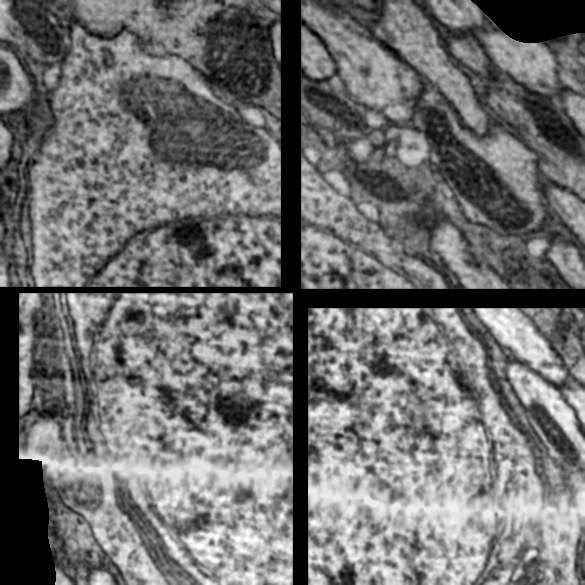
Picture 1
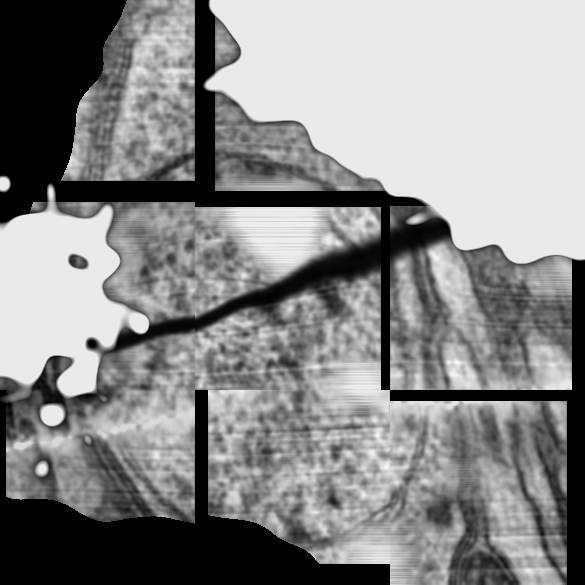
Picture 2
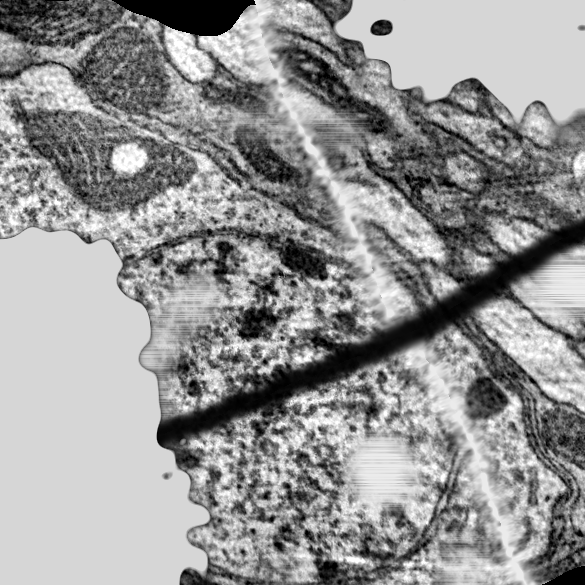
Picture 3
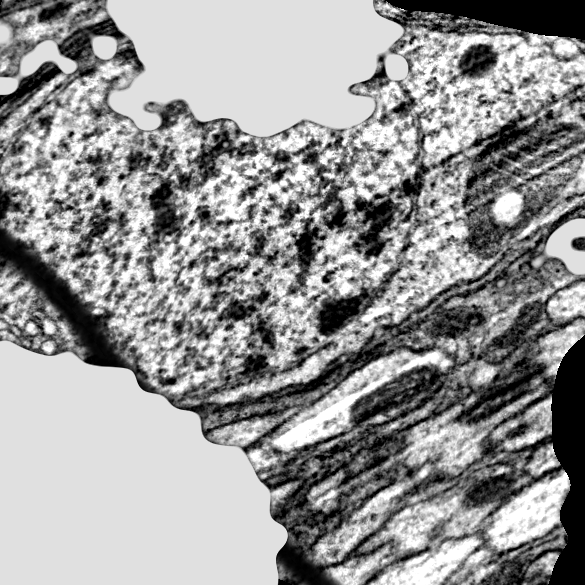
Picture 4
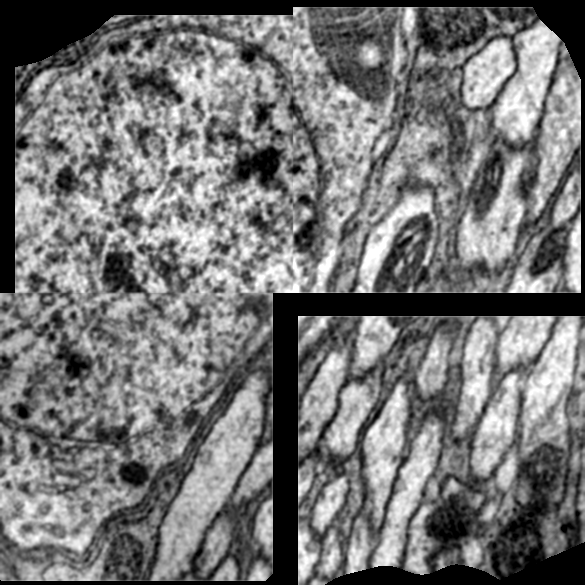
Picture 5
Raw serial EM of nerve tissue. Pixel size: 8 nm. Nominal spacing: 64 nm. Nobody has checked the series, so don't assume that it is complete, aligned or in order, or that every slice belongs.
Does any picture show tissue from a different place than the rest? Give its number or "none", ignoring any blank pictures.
none

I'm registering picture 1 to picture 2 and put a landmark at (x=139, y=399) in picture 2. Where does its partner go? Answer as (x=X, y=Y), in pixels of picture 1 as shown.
(x=235, y=515)

